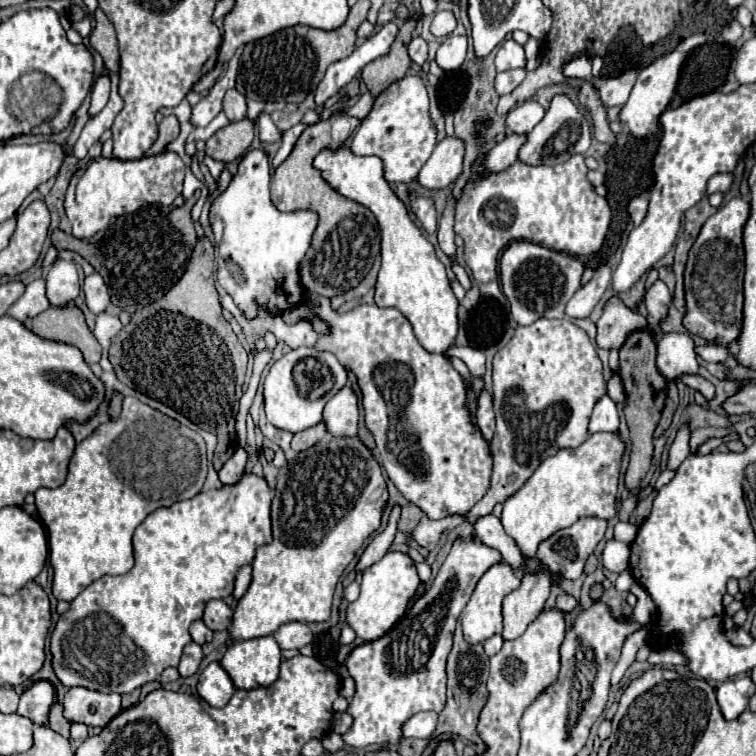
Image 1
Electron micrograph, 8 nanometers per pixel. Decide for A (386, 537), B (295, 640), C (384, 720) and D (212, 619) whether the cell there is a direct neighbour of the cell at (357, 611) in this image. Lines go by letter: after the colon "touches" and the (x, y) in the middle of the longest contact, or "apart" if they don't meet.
A: touches (375, 561)
B: apart
C: touches (394, 624)
D: apart

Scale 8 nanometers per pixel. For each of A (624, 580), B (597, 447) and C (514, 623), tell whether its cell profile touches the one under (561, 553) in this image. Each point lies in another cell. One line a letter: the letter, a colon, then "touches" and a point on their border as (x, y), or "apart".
A: apart
B: touches (568, 527)
C: touches (547, 566)

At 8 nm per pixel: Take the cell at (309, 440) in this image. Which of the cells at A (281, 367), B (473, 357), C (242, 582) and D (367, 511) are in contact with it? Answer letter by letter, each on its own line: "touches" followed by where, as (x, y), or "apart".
A: touches (308, 427)
B: apart
C: apart
D: touches (313, 445)

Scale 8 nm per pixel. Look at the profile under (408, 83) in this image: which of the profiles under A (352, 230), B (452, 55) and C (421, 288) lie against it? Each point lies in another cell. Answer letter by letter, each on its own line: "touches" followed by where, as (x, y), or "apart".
A: touches (357, 127)
B: apart
C: touches (372, 155)

